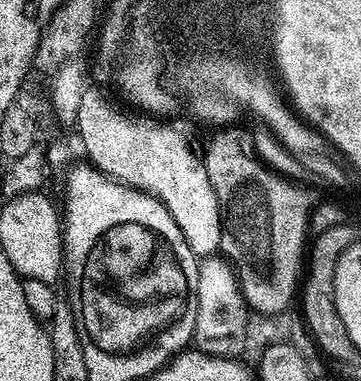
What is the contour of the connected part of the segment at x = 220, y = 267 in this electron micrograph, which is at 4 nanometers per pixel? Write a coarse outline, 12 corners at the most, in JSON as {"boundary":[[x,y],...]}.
{"boundary":[[231,264],[198,269],[194,339],[204,355],[236,359],[250,308]]}

